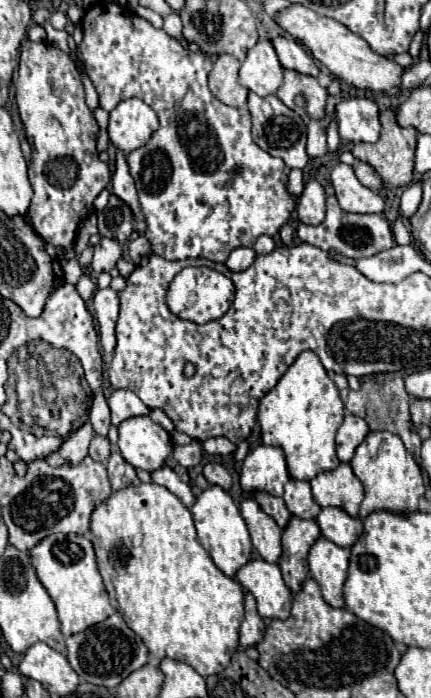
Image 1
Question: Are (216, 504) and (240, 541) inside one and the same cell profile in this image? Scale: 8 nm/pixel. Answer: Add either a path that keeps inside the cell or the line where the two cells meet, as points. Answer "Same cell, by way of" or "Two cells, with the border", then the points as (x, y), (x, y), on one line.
Same cell, by way of (235, 536)

